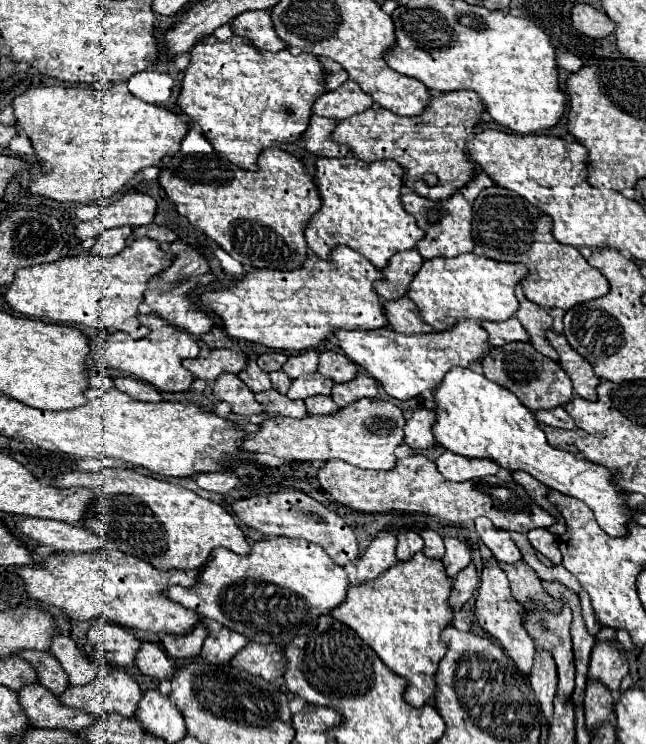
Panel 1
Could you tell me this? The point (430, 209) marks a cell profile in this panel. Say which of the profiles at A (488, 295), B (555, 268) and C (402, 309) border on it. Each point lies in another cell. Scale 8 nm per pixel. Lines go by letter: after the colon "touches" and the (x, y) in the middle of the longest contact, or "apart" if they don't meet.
A: touches (448, 257)
B: touches (471, 225)
C: apart

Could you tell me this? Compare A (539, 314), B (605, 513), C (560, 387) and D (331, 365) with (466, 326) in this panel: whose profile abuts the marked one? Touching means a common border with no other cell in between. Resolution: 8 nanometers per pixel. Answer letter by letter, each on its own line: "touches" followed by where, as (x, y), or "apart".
A: apart
B: touches (446, 372)
C: touches (485, 355)
D: touches (350, 359)

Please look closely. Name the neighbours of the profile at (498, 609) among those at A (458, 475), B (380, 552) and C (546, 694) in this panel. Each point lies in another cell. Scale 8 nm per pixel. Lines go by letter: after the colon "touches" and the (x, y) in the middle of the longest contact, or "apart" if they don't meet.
A: apart
B: apart
C: touches (533, 661)

